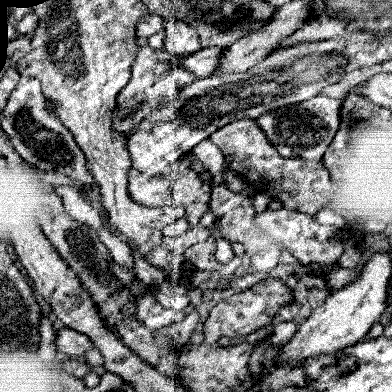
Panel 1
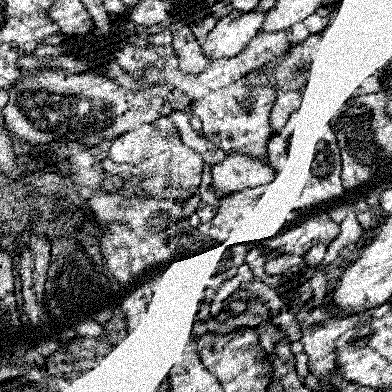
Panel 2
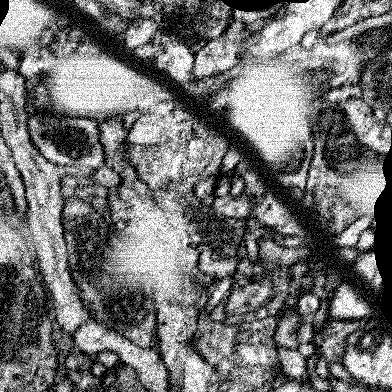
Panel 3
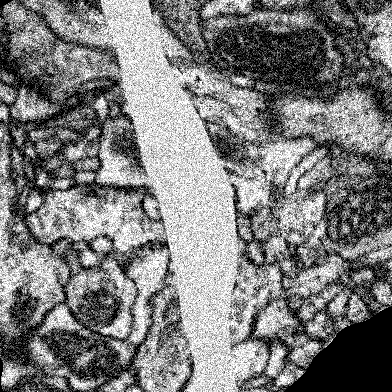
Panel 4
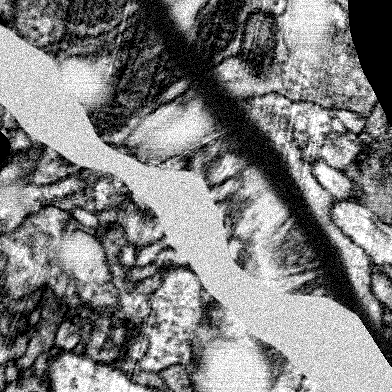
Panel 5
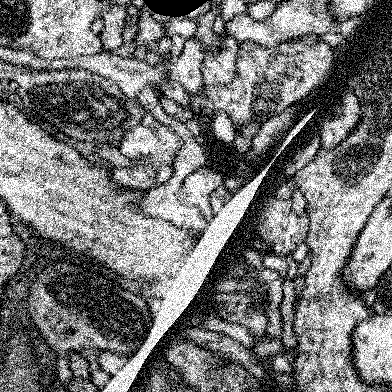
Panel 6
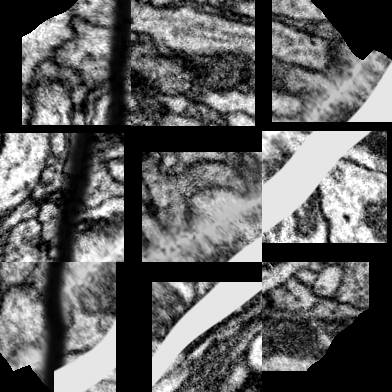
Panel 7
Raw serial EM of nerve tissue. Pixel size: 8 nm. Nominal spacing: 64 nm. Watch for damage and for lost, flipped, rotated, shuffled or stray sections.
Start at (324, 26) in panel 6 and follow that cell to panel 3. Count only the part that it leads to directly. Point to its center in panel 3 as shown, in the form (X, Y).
(221, 56)

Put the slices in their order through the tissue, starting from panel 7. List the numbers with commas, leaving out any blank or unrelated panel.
7, 1, 5, 3, 2, 4, 6

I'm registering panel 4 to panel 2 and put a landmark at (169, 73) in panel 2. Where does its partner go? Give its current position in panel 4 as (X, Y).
(300, 293)

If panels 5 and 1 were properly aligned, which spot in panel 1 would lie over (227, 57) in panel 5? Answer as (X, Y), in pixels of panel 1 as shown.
(77, 139)

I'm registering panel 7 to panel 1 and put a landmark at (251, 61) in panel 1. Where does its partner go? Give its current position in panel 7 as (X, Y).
(250, 356)

